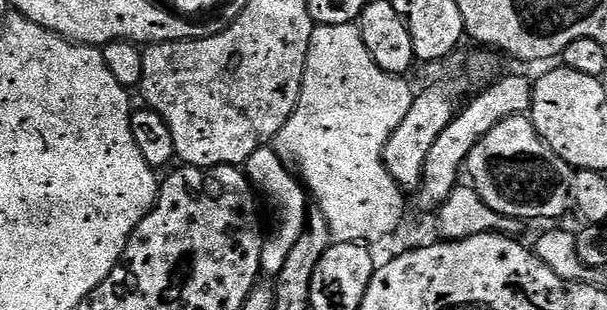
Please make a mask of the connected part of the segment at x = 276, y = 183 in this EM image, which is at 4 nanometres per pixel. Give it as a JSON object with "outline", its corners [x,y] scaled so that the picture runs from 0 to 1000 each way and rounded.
{"outline":[[[438,474],[420,487],[420,500],[414,500],[410,516],[404,523],[400,535],[400,555],[405,571],[410,574],[412,597],[417,600],[418,613],[432,639],[437,635],[450,658],[450,674],[456,684],[456,742],[446,752],[446,761],[438,774],[437,794],[433,797],[433,835],[430,839],[430,877],[443,900],[455,897],[460,874],[466,874],[466,848],[473,848],[473,823],[479,823],[479,797],[486,797],[486,784],[493,784],[493,758],[499,758],[502,742],[502,716],[506,710],[506,684],[502,687],[502,635],[506,648],[506,623],[499,606],[498,587],[491,581],[488,568],[483,571],[479,561],[478,535],[471,532],[456,500],[455,481],[448,474]]]}

